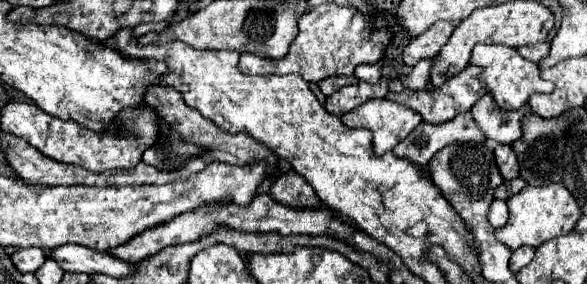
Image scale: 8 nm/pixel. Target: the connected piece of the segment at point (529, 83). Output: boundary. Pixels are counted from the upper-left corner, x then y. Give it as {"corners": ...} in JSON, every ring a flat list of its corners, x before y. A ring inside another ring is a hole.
{"corners":[[476,45,470,57,470,65,482,65,482,75,478,77,486,83,500,109,520,109,528,103,530,95,552,93,554,89,554,83,540,79,540,69,536,63,520,57,516,49,506,45]]}

